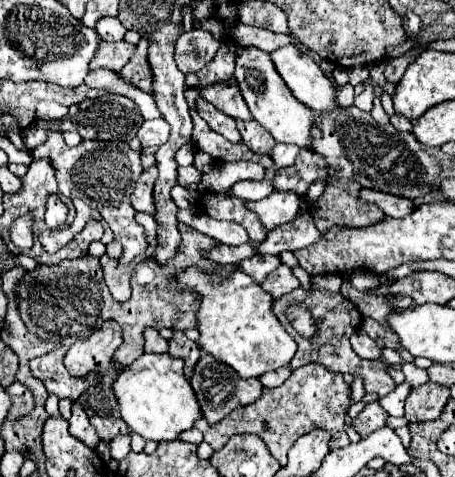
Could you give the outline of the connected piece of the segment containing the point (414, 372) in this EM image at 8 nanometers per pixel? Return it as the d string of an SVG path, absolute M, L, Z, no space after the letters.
M403 363L401 371L405 373L405 381L409 383L409 387L411 387L411 389L415 389L415 387L419 387L419 385L423 385L423 383L427 383L427 381L429 381L427 371L425 371L425 369L415 367L413 363Z

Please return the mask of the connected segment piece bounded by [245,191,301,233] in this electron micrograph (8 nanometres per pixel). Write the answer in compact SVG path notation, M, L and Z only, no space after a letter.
M273 191L269 197L261 201L245 201L245 207L259 215L261 223L269 233L279 225L291 223L295 219L295 215L301 209L301 199L289 191L281 191L281 193Z

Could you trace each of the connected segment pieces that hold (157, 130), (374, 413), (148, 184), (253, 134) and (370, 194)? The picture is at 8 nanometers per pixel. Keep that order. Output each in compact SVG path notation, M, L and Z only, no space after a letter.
M151 119L143 121L143 125L137 131L137 139L141 141L141 147L161 147L169 139L169 125L163 119Z
M373 401L365 405L365 409L359 413L359 417L353 421L353 427L361 433L361 437L367 437L369 433L383 427L389 419L389 413L379 405L379 401Z
M155 165L149 171L141 173L141 177L137 181L137 187L135 187L135 193L131 197L131 203L133 203L135 211L145 211L149 215L155 215L155 203L153 203L155 179L157 179L157 167Z
M239 121L239 129L243 135L245 145L259 153L259 155L269 155L271 149L277 145L277 141L273 141L273 137L269 137L269 131L261 125L257 125L257 121Z
M361 189L359 199L363 203L375 203L375 205L379 205L385 211L387 217L407 217L407 215L411 215L415 211L413 199L381 193L381 191L375 191L375 189Z

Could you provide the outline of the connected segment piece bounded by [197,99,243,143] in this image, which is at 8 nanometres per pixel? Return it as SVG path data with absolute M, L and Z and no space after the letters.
M205 99L197 101L197 111L201 113L201 117L209 123L209 127L217 133L221 133L223 137L227 137L231 142L243 143L239 129L237 129L237 121L225 113L221 113L219 109L215 109L215 105L211 105Z

